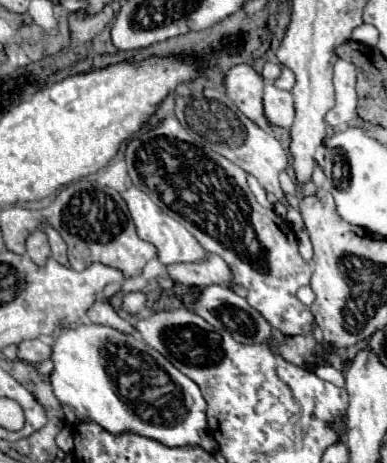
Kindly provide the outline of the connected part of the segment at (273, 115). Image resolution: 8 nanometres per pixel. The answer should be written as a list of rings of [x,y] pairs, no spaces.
[[[273,86],[267,88],[265,100],[263,100],[263,110],[265,110],[265,118],[269,120],[271,126],[281,126],[281,128],[289,128],[293,124],[293,98],[289,92],[283,90],[275,90]]]

